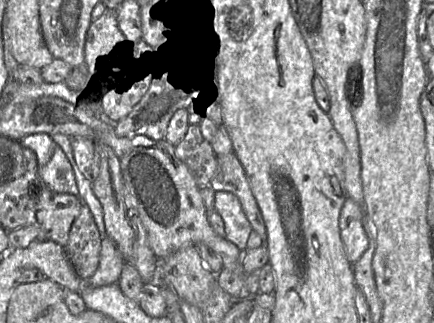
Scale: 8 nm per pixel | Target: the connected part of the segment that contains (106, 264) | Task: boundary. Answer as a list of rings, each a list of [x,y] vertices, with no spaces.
[[[106,234],[102,239],[99,266],[96,272],[87,279],[87,286],[97,288],[115,284],[120,278],[124,264],[122,254]]]

